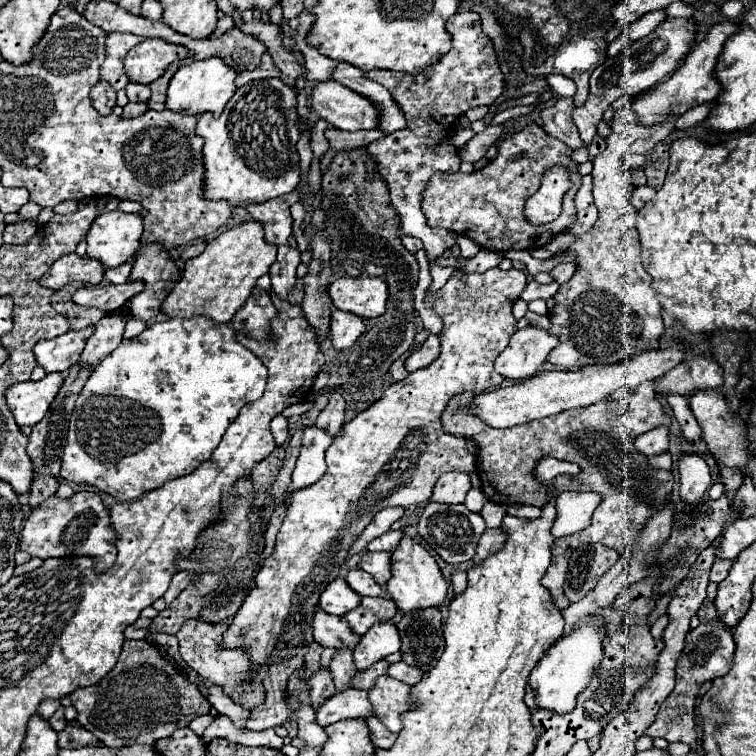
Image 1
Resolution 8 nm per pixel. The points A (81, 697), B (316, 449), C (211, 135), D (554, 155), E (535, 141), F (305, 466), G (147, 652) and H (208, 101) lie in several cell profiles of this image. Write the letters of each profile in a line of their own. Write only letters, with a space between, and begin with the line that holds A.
A G
B F
C
D E
H

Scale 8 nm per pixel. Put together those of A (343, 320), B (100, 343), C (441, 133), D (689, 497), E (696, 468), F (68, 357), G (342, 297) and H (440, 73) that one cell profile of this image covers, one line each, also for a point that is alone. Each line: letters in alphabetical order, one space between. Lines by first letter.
A
B
C H
D E
F
G

